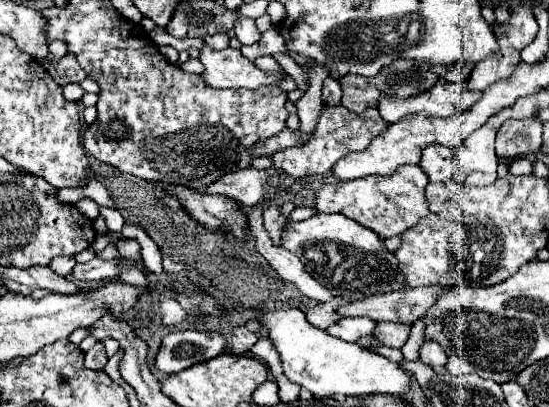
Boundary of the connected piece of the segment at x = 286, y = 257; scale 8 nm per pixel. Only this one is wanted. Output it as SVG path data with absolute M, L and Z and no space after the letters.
M265 201L251 207L251 211L249 211L249 225L251 225L251 231L257 239L259 253L269 261L269 265L279 273L281 279L293 283L305 297L309 297L309 299L329 299L331 293L305 271L305 265L299 261L299 257L295 257L293 253L289 253L285 249L277 249L273 245L269 233L263 227L263 217L261 217L263 215L263 203Z

